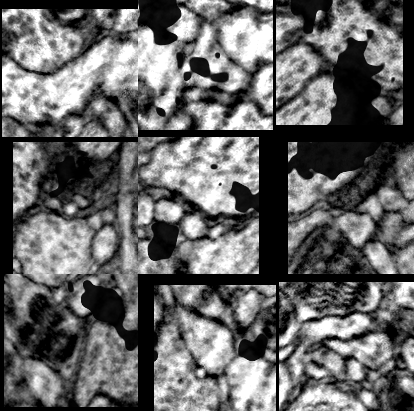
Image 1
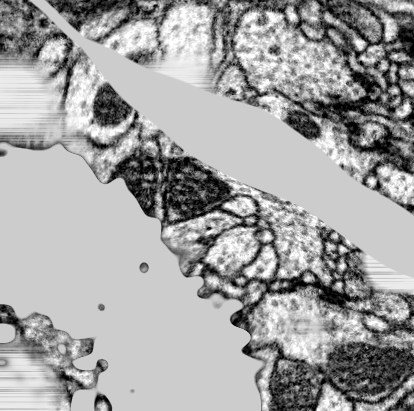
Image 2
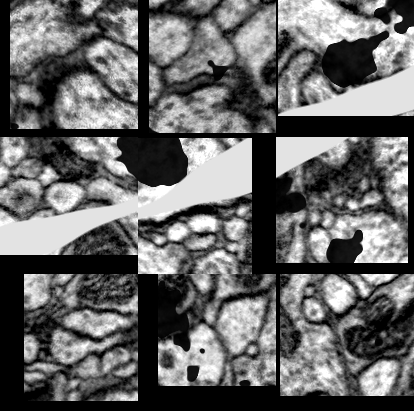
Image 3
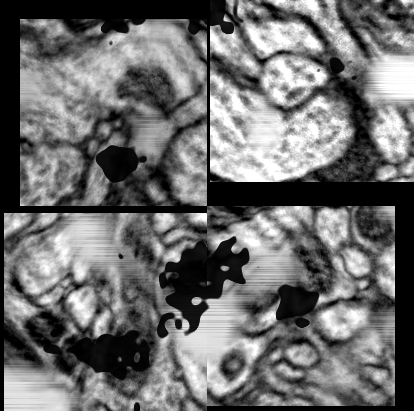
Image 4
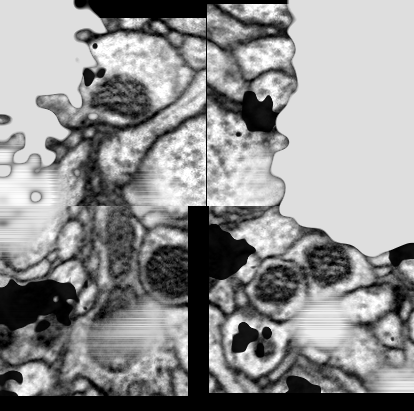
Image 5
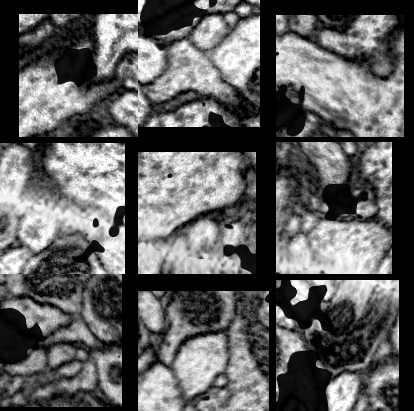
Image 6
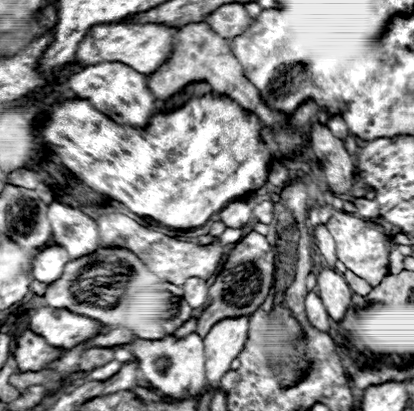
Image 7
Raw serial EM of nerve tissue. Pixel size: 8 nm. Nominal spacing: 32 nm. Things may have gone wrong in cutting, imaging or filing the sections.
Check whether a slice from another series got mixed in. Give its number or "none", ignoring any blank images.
2

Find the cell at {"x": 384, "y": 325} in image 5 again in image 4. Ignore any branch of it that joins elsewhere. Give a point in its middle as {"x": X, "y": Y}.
{"x": 370, "y": 348}

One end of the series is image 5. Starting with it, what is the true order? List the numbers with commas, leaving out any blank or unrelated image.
5, 4, 7, 6, 3, 1

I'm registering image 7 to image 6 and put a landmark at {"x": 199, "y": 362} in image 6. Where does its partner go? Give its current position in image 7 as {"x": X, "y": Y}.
{"x": 224, "y": 342}

